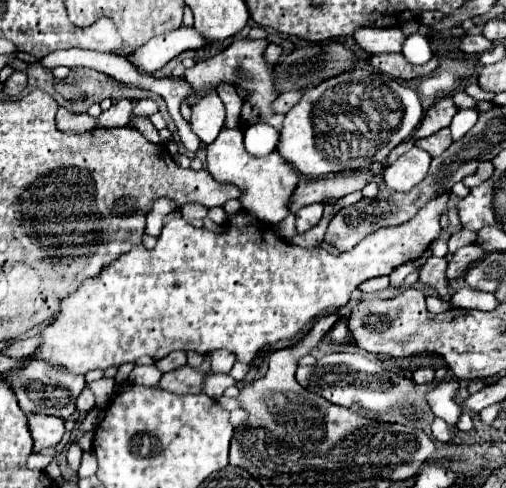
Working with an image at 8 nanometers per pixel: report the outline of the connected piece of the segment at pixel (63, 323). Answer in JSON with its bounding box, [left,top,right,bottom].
[33,193,449,375]

